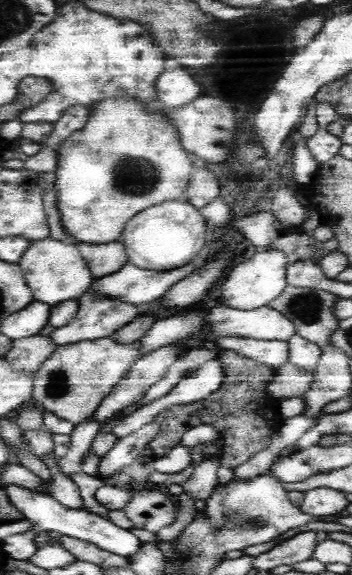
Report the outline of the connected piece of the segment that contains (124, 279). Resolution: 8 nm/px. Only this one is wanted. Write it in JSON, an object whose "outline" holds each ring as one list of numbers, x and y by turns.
{"outline":[[126,263,122,269,101,277,97,282,103,291,112,297,119,297,132,303,150,303,169,293,185,277,196,273,194,263,186,263,174,269,144,269,133,263]]}

